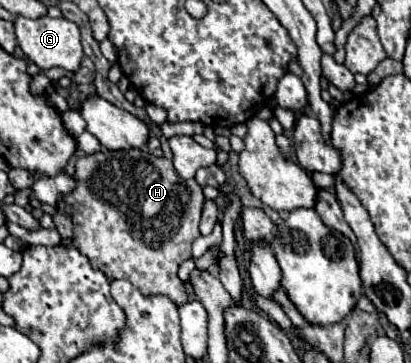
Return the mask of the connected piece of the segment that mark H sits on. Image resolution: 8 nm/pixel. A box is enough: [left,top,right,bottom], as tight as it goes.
[57,149,205,307]

